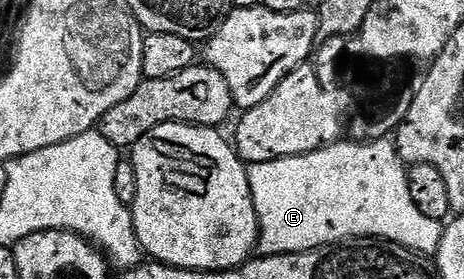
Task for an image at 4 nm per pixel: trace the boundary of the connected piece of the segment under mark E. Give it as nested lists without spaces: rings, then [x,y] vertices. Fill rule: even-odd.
[[[384,136],[374,140],[340,140],[301,156],[285,156],[268,162],[252,162],[247,166],[247,179],[253,196],[253,208],[259,221],[260,255],[300,254],[319,246],[370,238],[395,242],[424,256],[435,256],[445,229],[443,222],[429,220],[413,204],[407,183],[408,167],[395,148],[394,141]]]

